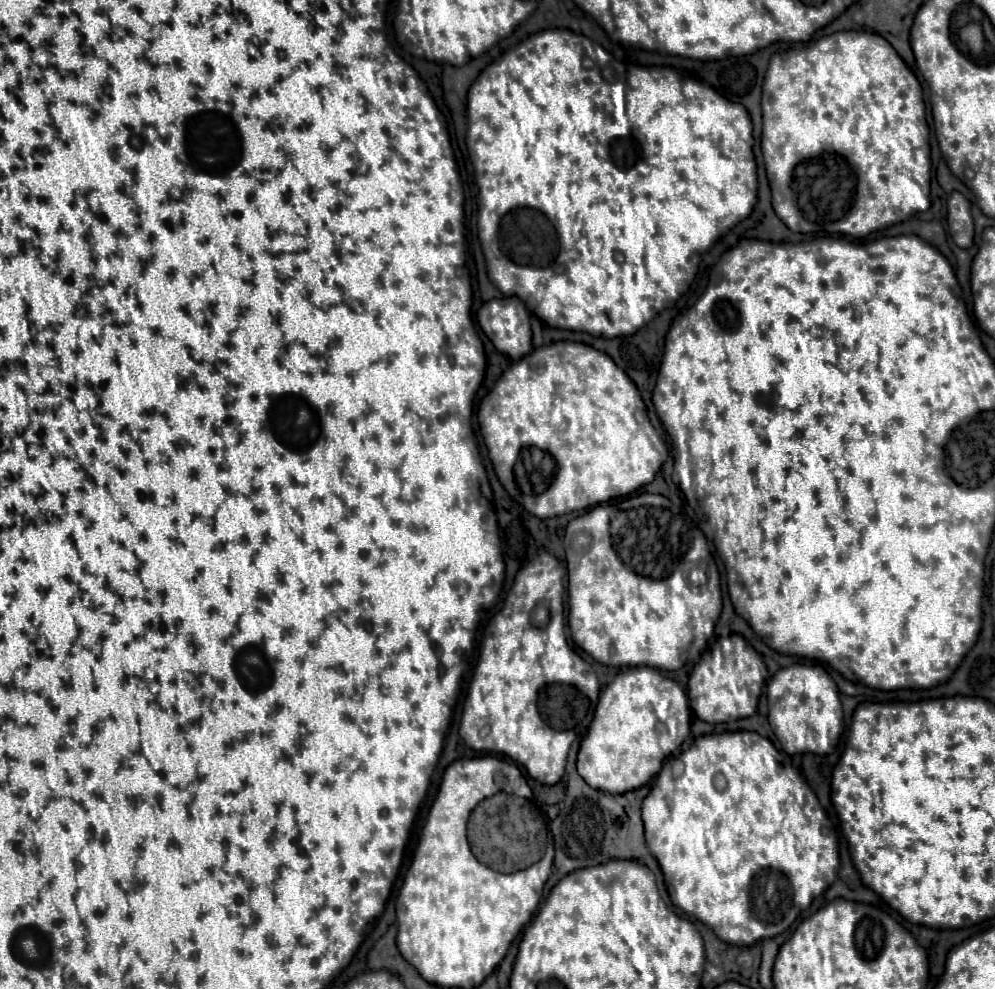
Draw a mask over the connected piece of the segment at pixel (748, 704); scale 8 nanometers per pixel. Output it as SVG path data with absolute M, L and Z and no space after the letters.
M743 636L717 638L689 676L689 704L699 720L709 724L749 718L757 712L759 696L766 683L767 668L761 656Z

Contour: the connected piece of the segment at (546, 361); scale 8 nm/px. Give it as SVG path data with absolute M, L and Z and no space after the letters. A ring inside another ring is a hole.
M555 342L549 346L537 348L531 354L527 354L525 358L521 358L519 362L515 362L511 368L507 368L479 406L479 426L481 426L481 434L487 444L489 458L493 462L499 482L503 484L503 488L509 492L509 496L513 500L517 500L527 512L531 512L537 518L553 518L553 516L569 514L575 510L585 510L585 508L591 508L591 506L597 506L597 504L603 504L603 502L609 502L622 496L628 498L655 478L661 464L667 460L669 455L663 438L651 426L645 404L643 404L635 384L629 380L629 376L621 368L617 368L617 364L605 352L599 352L599 350L579 344L579 342ZM541 482L547 484L547 490L543 494L541 494Z

